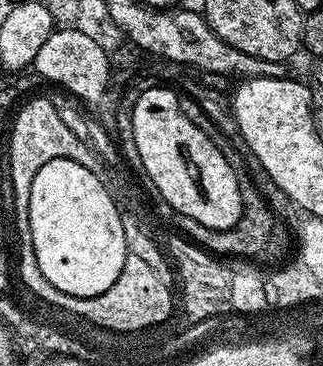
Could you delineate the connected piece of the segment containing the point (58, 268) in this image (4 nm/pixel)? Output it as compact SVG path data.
M51 160L51 164L43 164L43 168L35 172L35 180L31 184L29 218L39 272L43 272L43 276L47 276L59 292L67 292L67 296L94 298L107 292L107 288L119 280L125 257L130 254L123 236L123 223L107 189L87 168L83 168L83 164L75 160Z

